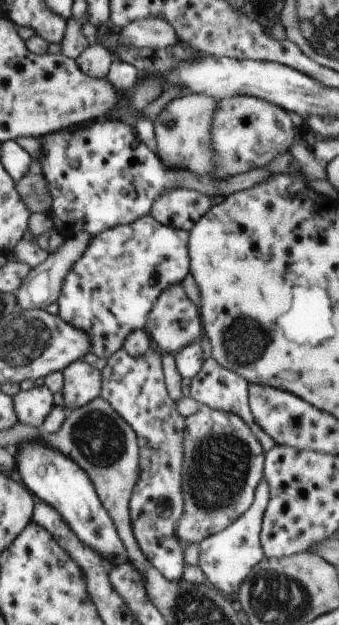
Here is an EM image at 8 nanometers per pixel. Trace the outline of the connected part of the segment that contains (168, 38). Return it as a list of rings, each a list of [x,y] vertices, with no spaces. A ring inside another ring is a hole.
[[[144,17],[132,21],[118,33],[118,45],[168,49],[177,43],[174,27],[162,17]]]

